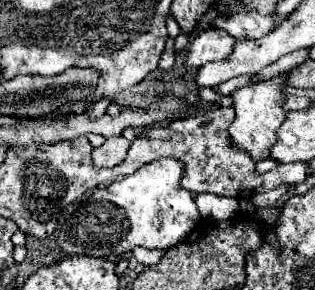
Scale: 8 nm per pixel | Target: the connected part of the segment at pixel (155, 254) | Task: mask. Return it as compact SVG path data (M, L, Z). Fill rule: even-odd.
M136 247L134 251L134 257L140 261L140 263L144 263L144 265L154 265L154 263L158 263L162 257L164 257L164 249L142 249L142 247Z

